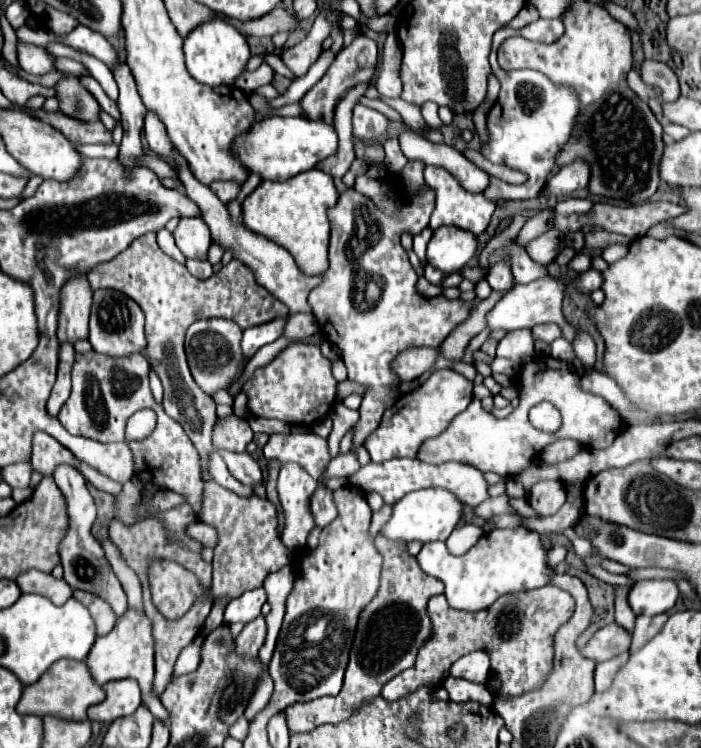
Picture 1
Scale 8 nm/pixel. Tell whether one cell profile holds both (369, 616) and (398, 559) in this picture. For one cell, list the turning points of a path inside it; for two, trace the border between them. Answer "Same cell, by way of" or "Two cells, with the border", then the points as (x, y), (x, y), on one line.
Same cell, by way of (372, 608)

